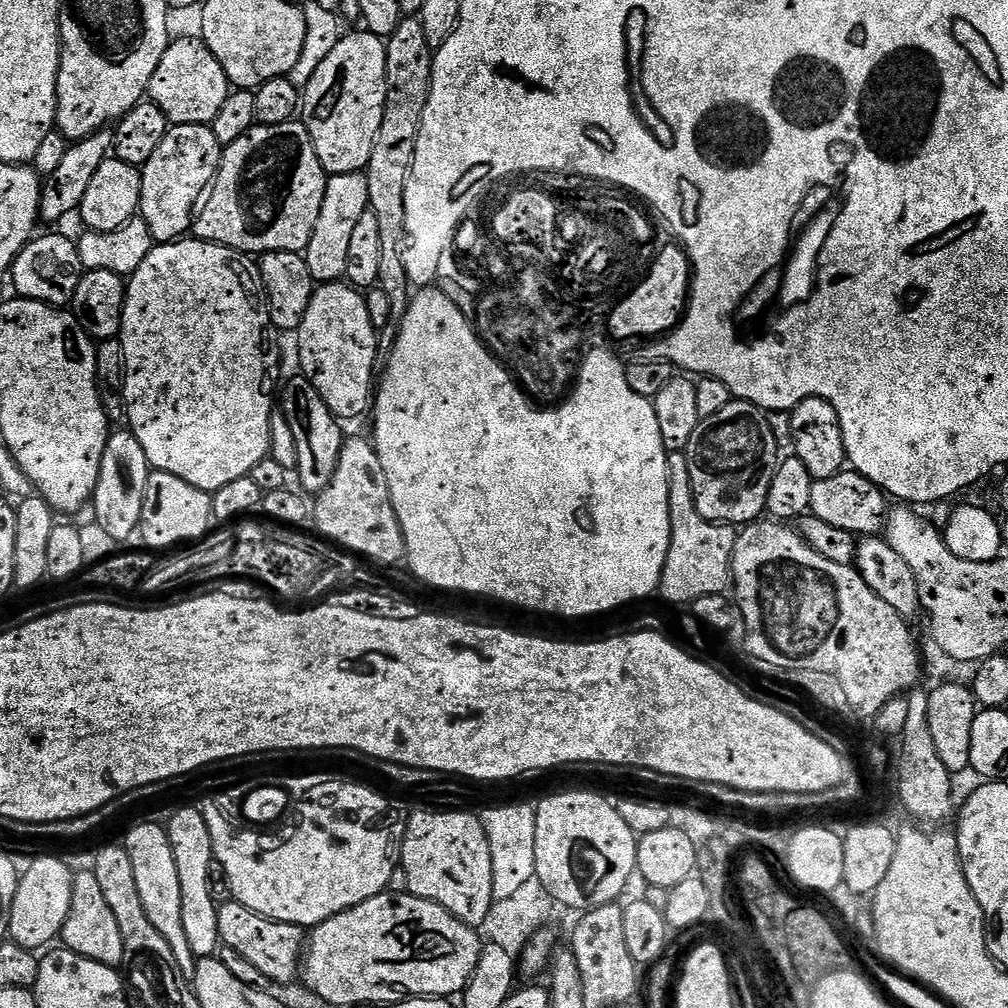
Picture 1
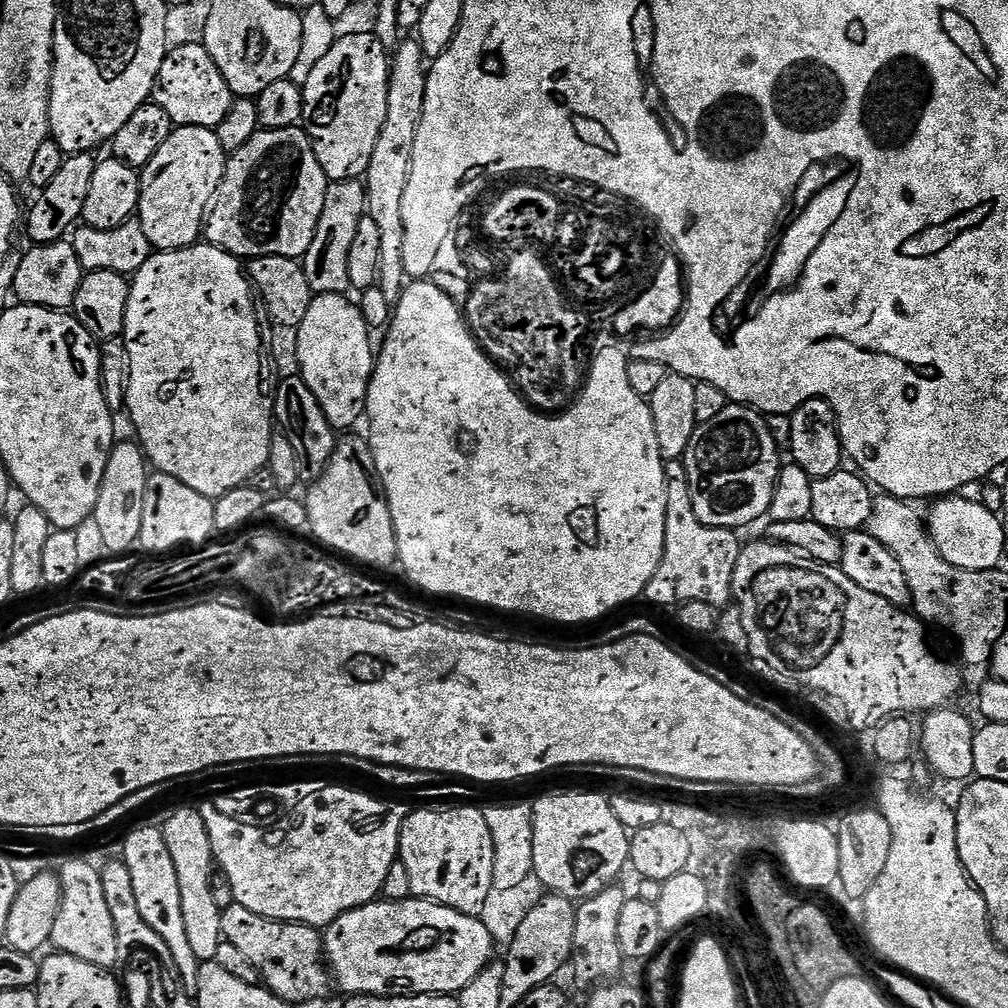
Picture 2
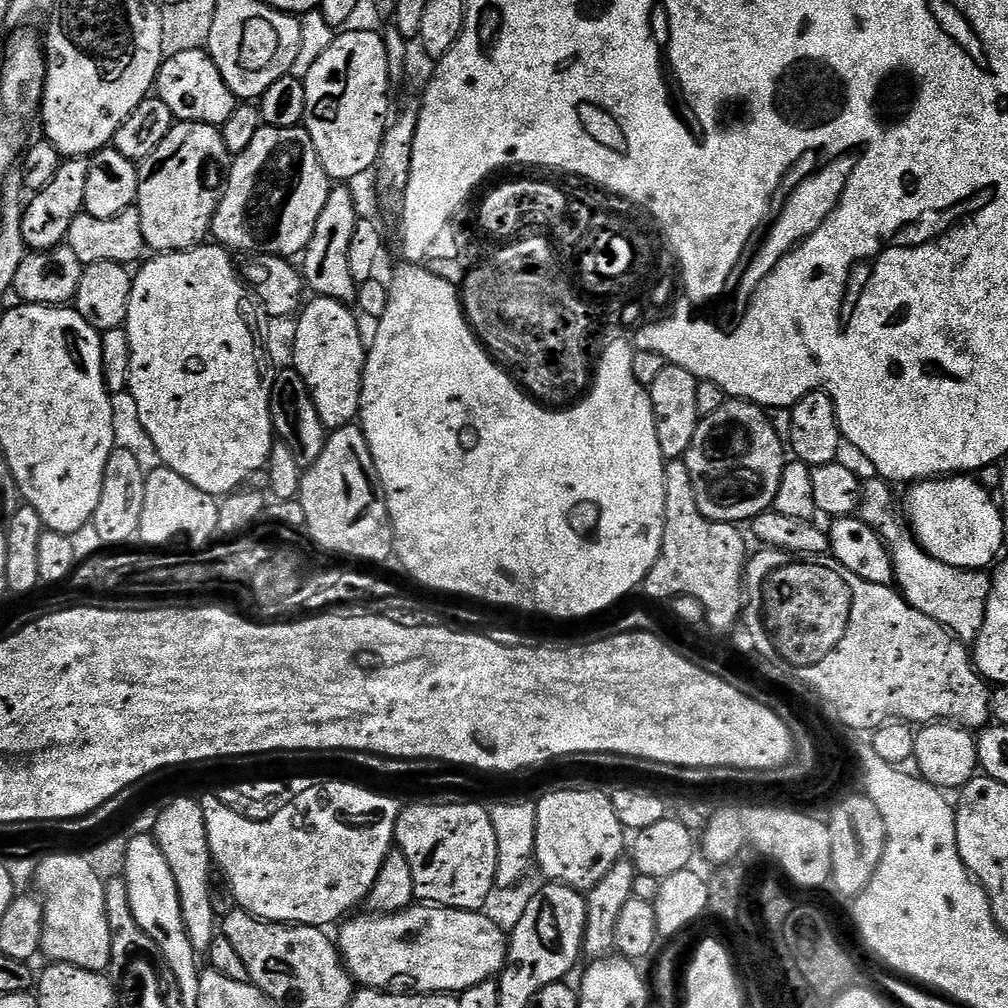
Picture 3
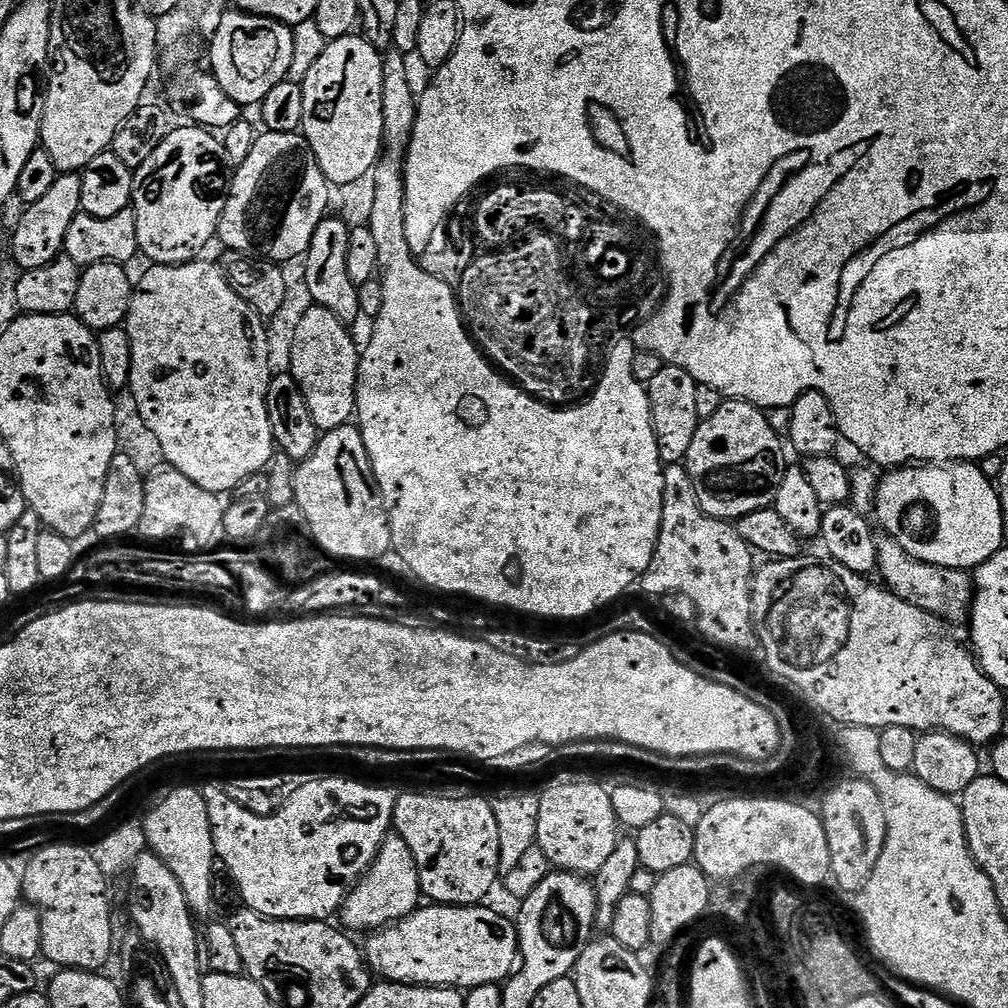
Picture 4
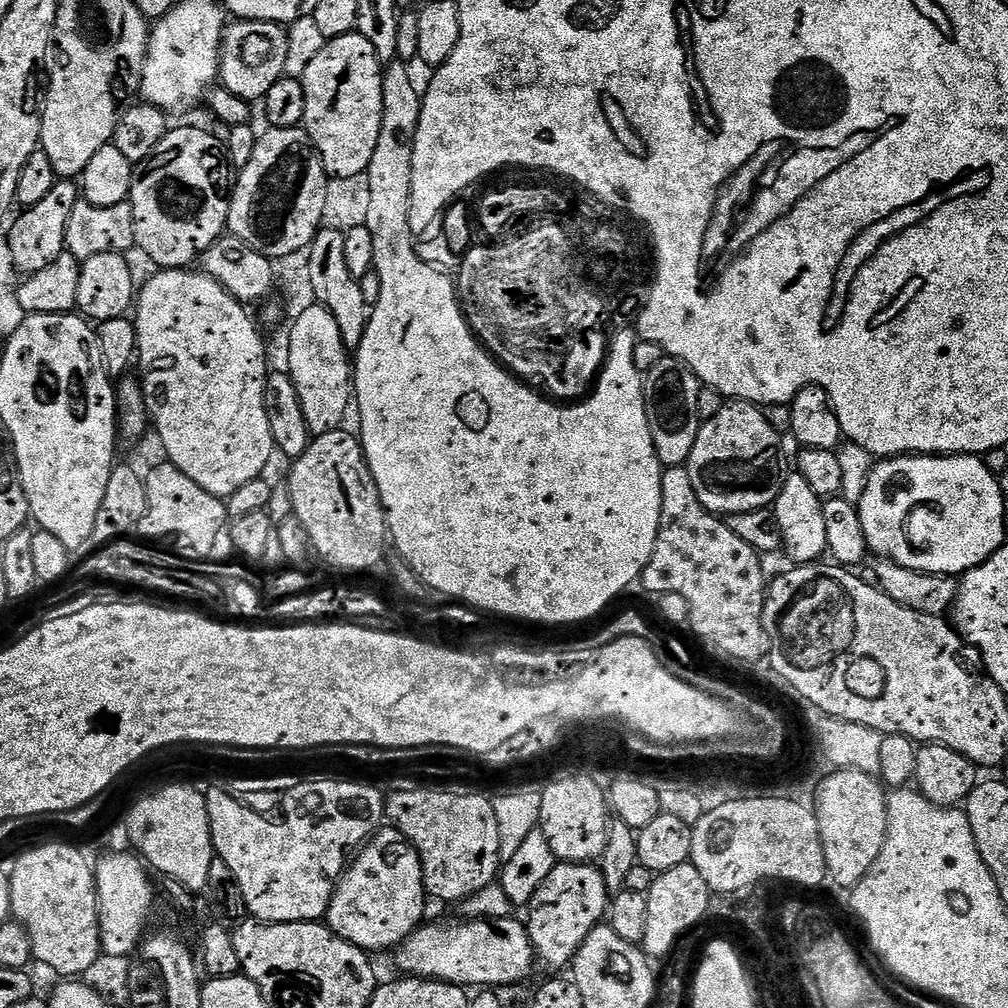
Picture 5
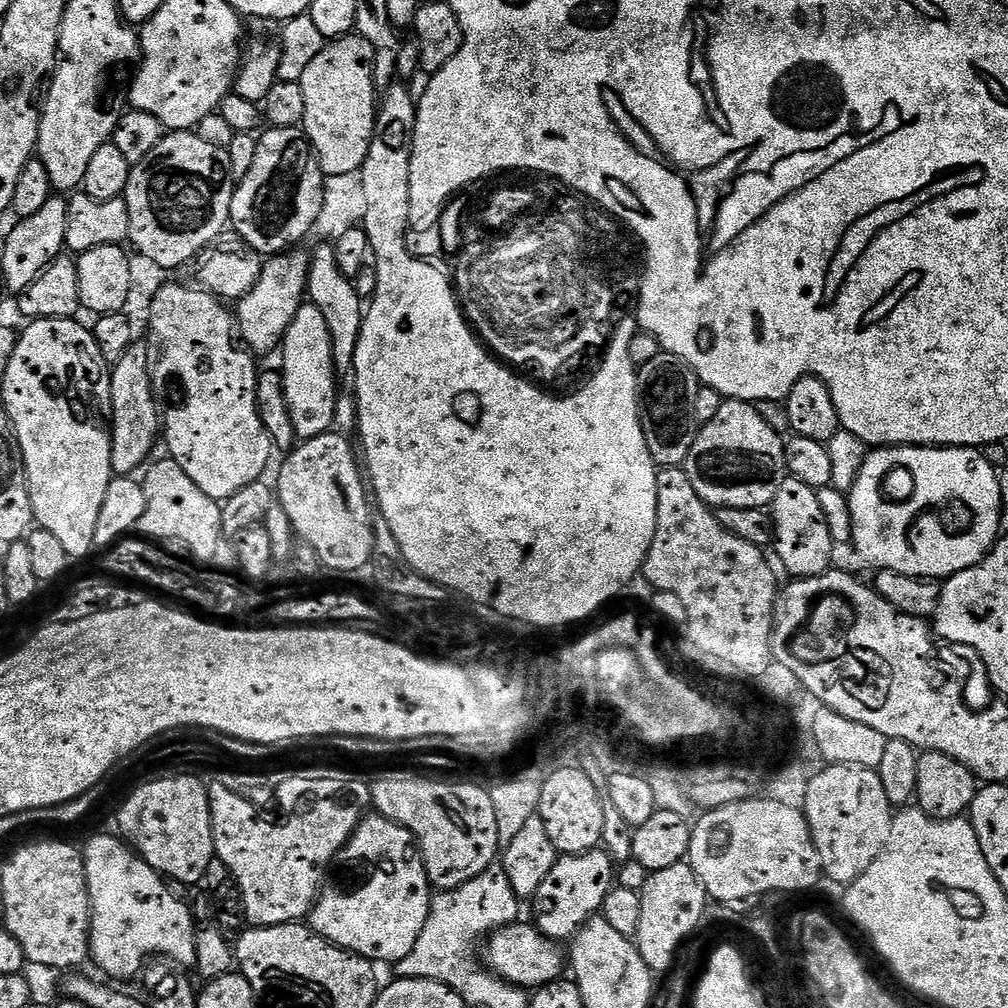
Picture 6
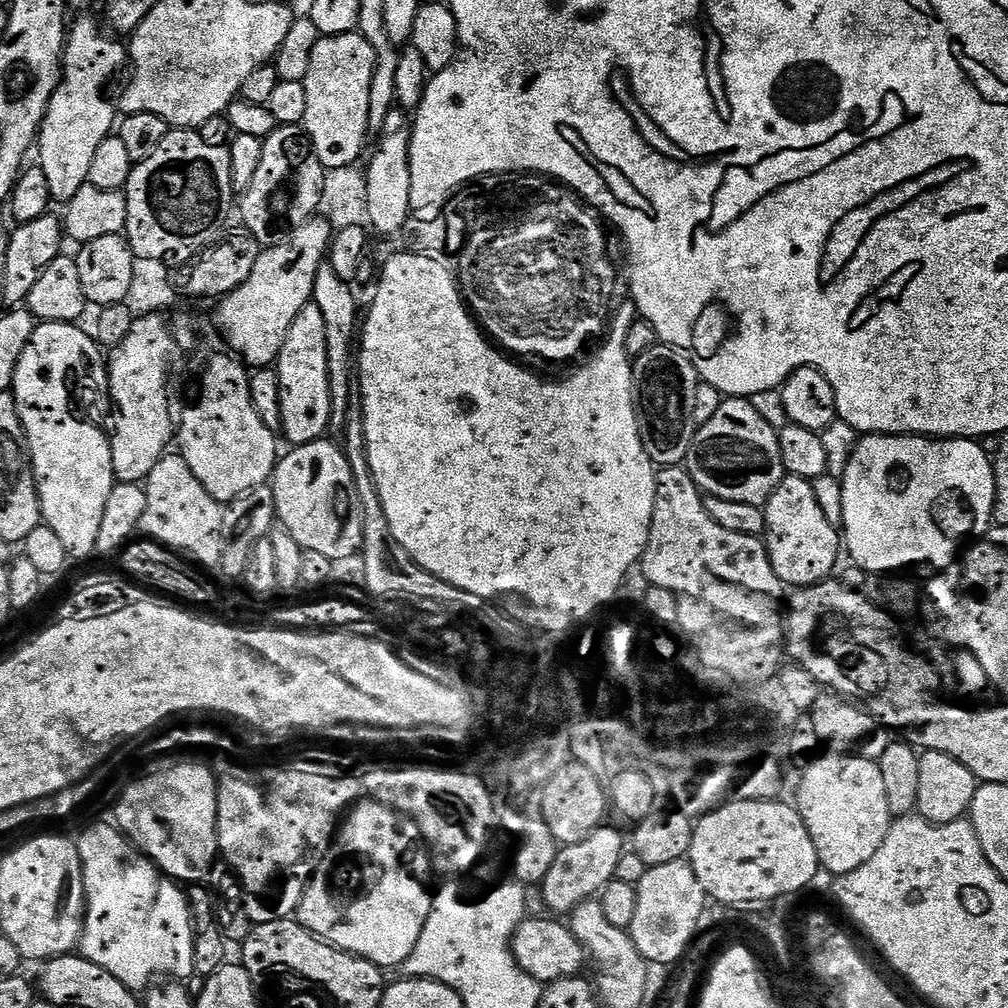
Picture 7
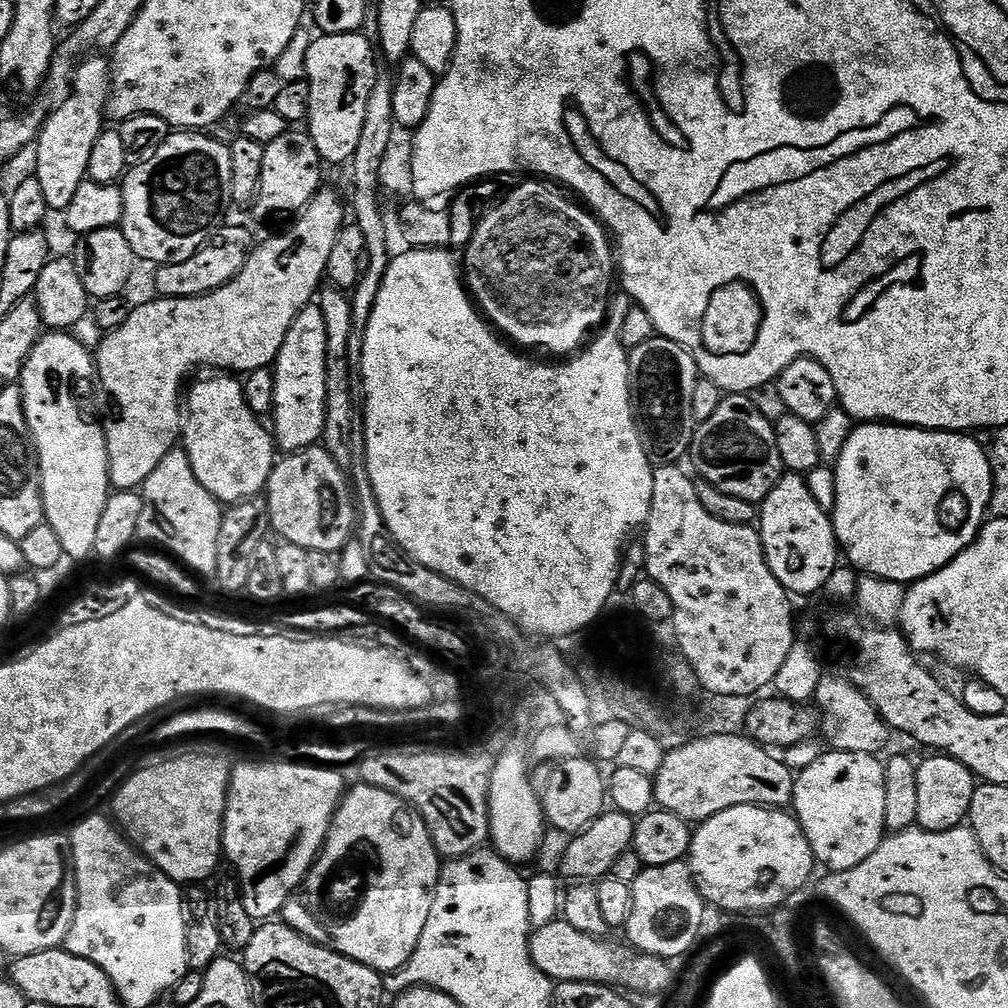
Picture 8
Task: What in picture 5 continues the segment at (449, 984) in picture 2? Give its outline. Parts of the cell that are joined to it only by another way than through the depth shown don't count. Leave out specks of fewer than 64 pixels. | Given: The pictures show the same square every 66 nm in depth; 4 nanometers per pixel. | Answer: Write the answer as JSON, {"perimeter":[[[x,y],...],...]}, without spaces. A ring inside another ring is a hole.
{"perimeter":[[[511,915],[499,918],[468,918],[465,924],[431,924],[423,926],[410,933],[395,949],[396,964],[401,968],[401,973],[421,980],[443,980],[446,984],[459,984],[469,986],[473,984],[476,990],[487,986],[492,990],[501,990],[507,984],[520,984],[532,972],[532,967],[538,964],[536,949],[533,948],[528,929],[523,923],[512,920]]]}

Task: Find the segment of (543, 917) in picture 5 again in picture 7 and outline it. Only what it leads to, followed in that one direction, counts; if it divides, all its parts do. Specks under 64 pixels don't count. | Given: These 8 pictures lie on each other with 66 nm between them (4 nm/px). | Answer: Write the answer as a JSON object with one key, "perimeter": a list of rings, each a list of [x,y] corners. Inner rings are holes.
{"perimeter":[[[608,827],[595,828],[590,835],[582,838],[582,842],[565,844],[559,849],[542,883],[544,907],[549,913],[571,914],[584,900],[599,897],[603,888],[613,880],[618,870],[618,858],[622,858],[626,851],[626,836],[618,829]]]}

